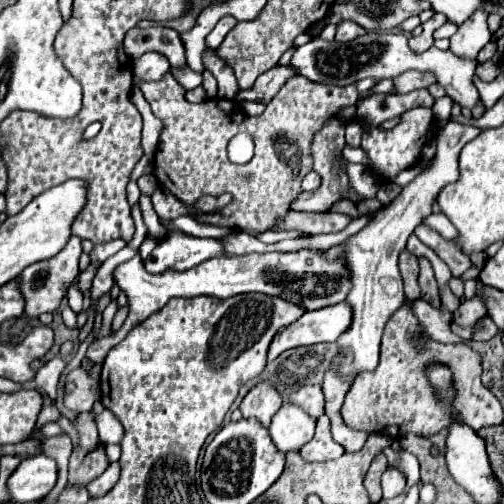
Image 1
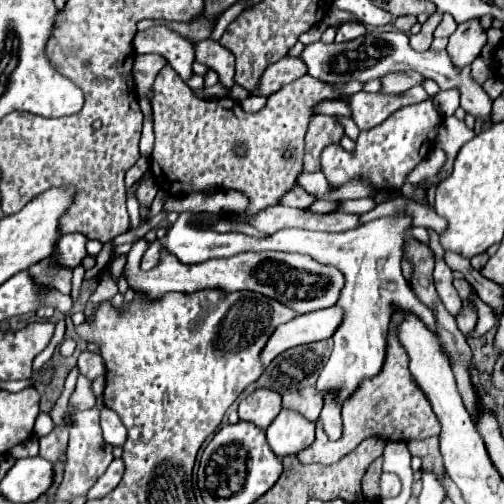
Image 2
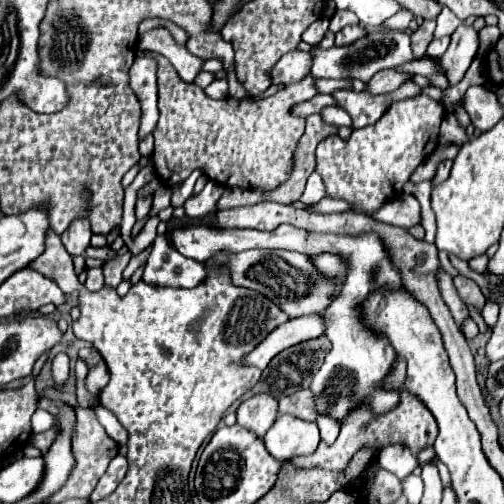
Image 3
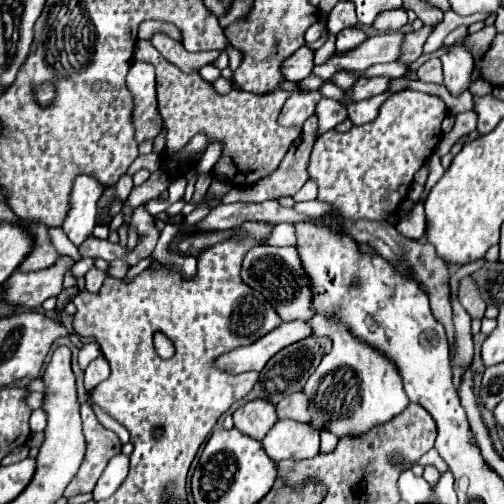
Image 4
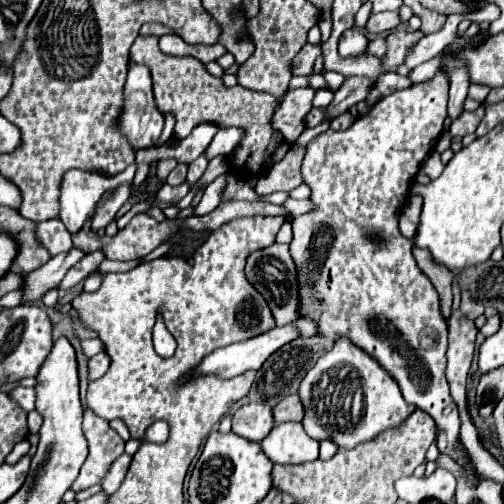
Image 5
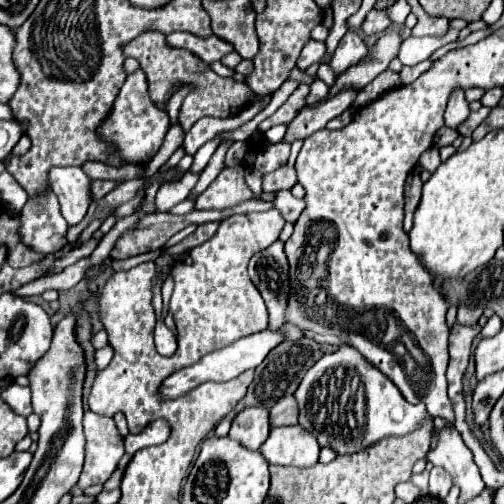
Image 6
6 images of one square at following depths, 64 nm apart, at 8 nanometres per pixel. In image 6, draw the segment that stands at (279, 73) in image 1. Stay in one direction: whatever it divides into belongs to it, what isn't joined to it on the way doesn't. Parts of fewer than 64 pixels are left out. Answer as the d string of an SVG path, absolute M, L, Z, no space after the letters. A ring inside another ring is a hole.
M310 40L310 42L304 46L304 50L302 50L302 54L300 54L298 62L296 62L296 68L304 72L304 70L306 70L310 64L320 62L324 54L326 54L326 46L324 46L324 42Z

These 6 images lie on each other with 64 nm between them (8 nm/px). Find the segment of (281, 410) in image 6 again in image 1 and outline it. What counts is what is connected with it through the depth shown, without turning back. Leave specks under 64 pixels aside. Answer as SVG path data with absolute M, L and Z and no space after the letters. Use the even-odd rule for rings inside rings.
M320 384L298 388L294 394L290 394L290 400L300 404L312 418L318 418L324 414L324 394Z

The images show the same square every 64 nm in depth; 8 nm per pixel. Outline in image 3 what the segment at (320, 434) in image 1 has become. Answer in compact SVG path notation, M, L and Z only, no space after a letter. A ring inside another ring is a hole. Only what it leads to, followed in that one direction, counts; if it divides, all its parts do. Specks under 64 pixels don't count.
M396 356L396 364L392 366L392 372L388 372L388 380L384 380L384 388L392 388L400 392L400 404L396 408L392 408L392 412L386 412L384 416L372 416L372 410L368 408L368 404L360 404L360 408L352 408L352 414L348 414L342 420L342 430L340 436L334 444L324 444L320 442L320 446L316 448L316 452L312 456L296 456L290 462L296 468L326 468L326 470L344 470L350 462L350 458L362 448L362 446L370 446L370 448L384 448L388 444L404 444L412 450L412 454L420 454L424 448L432 446L436 436L438 436L438 426L436 420L432 416L432 412L424 406L424 402L420 402L418 398L410 396L410 392L404 388L404 376L406 376L406 364L404 360L400 360L400 356Z

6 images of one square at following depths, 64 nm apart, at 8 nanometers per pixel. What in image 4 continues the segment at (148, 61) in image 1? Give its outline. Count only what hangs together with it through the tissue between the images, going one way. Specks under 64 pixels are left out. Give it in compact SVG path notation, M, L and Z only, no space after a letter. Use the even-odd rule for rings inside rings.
M134 62L128 72L128 90L134 94L134 126L136 142L154 140L160 134L162 118L156 104L156 78L154 66L148 62Z

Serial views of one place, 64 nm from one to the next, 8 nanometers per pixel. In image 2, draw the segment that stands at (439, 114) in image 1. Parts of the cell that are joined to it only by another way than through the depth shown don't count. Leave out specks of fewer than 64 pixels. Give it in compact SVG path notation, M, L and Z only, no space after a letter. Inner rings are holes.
M446 90L446 92L440 92L438 96L432 98L432 102L436 104L436 110L440 112L440 116L452 116L454 110L458 108L458 92L456 90Z

